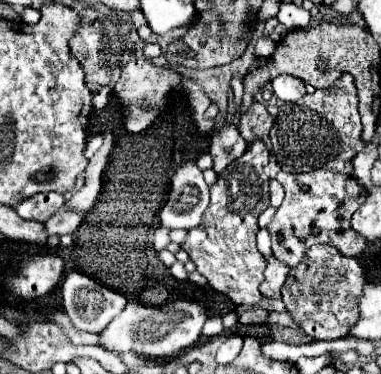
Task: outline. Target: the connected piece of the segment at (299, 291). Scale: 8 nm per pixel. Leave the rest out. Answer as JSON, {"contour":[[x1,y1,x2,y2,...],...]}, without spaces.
{"contour":[[313,245,303,261,291,269,283,285,283,303,301,329,317,341,333,341,349,335,351,323,357,321,357,299,365,287,365,275,359,259,345,257,335,247]]}

